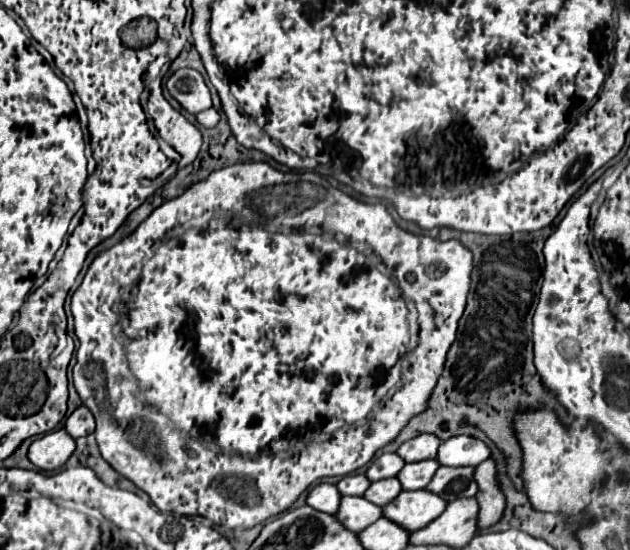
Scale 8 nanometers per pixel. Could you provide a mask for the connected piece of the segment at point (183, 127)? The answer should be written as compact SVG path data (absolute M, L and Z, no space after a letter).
M155 80L149 96L149 114L155 120L155 128L161 138L167 140L183 158L183 166L191 164L203 144L203 136L181 112L177 112L163 96L161 84Z

